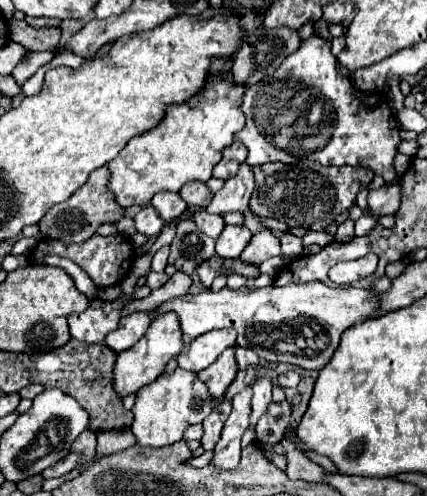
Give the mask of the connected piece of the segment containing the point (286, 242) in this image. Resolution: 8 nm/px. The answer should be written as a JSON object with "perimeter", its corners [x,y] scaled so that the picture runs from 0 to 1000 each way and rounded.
{"perimeter":[[[665,472],[656,480],[656,488],[660,488],[660,512],[670,512],[670,516],[698,516],[712,508],[707,484],[693,480],[689,472]]]}

